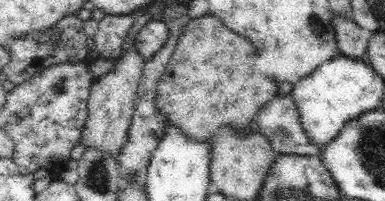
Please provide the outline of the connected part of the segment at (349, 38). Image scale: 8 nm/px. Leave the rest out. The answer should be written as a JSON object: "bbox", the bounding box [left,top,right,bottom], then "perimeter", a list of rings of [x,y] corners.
{"bbox":[333,17,369,61],"perimeter":[[[333,17],[334,31],[336,32],[339,55],[355,58],[356,61],[365,61],[369,37],[364,29],[358,28],[353,20],[344,20],[343,17]]]}

